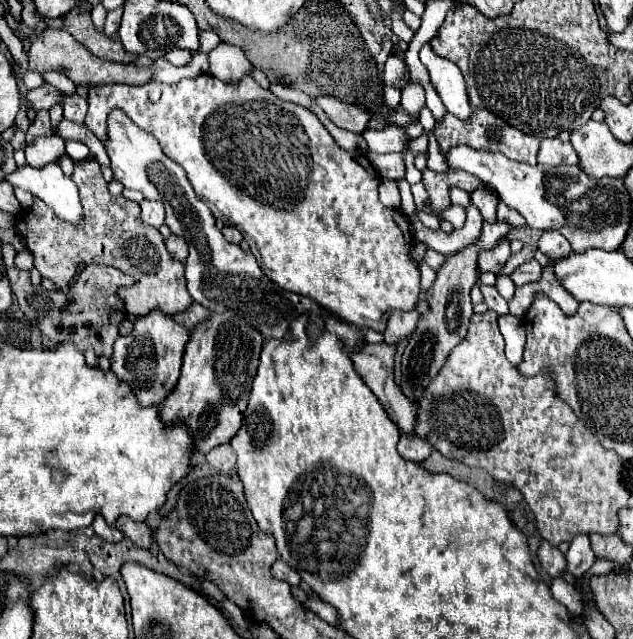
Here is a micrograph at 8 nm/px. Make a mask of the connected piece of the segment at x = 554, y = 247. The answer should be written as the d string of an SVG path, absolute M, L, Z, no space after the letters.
M556 230L542 232L542 236L538 240L538 250L548 258L560 258L560 256L568 256L568 252L572 252L570 242Z

